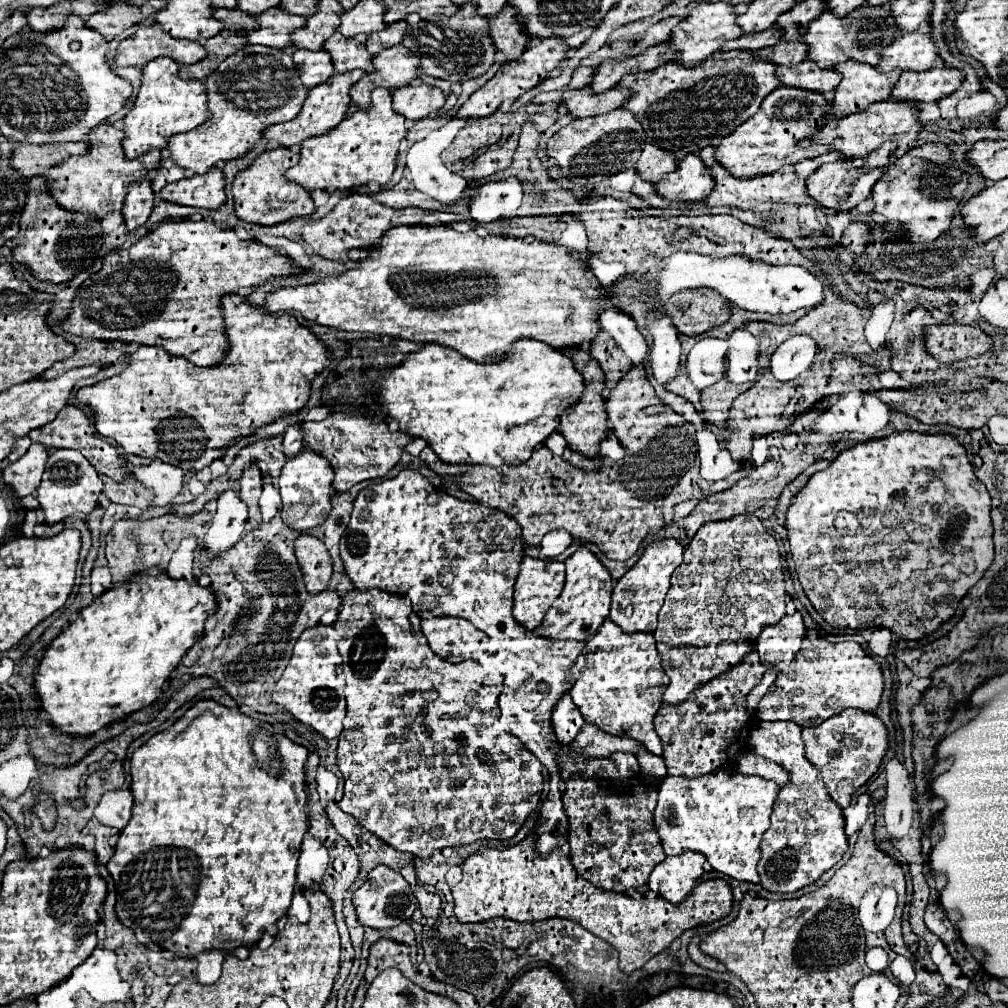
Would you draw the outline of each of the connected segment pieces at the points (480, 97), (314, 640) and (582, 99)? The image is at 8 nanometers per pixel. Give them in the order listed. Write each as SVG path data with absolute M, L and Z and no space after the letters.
M539 38L539 40L533 40L531 46L517 60L511 60L511 62L503 64L497 70L497 74L483 88L479 88L477 92L471 94L471 98L459 108L457 118L475 120L475 118L481 118L481 116L491 116L503 104L503 100L519 98L527 90L539 86L549 76L549 72L559 68L559 64L569 56L569 50L571 48L565 44L563 38Z
M313 626L303 632L293 648L293 656L275 684L273 702L283 706L295 720L311 726L323 738L331 740L343 732L345 718L345 696L337 680L337 666L343 662L337 650L337 632L333 626Z
M581 88L581 90L563 92L561 102L569 110L569 116L585 118L585 116L607 114L607 112L619 108L627 100L627 96L629 96L629 92L621 90L621 88L611 88L601 94L593 94L591 88Z

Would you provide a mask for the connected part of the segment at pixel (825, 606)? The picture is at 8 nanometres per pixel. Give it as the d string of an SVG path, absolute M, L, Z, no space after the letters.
M895 432L889 438L869 440L843 450L827 470L817 472L809 478L807 486L797 494L787 512L787 534L791 544L791 556L799 582L811 600L813 608L833 628L887 628L901 640L921 640L941 628L943 622L953 618L961 598L977 584L993 560L993 524L991 524L991 496L983 482L977 480L973 466L967 458L965 448L949 434L917 434L917 432Z

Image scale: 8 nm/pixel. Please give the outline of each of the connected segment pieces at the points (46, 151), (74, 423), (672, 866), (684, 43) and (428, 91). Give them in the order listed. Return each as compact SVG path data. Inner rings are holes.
M61 142L61 144L17 144L11 166L25 178L43 176L55 164L65 162L71 156L83 156L91 148L89 142Z
M71 404L65 406L53 422L29 432L29 438L45 448L73 448L85 452L93 448L109 450L109 444L103 442L103 436L99 436L85 412Z
M685 852L679 856L667 856L661 864L657 864L649 876L647 886L663 896L671 904L681 904L699 878L703 876L705 856L695 852Z
M717 2L717 4L697 4L687 18L683 18L669 34L669 44L675 52L679 52L679 62L689 68L699 62L703 62L707 56L717 52L721 42L739 38L743 30L735 24L735 14L733 6L727 2Z
M419 84L419 86L403 86L393 92L393 108L395 112L403 114L407 120L421 120L445 104L445 96L439 88Z

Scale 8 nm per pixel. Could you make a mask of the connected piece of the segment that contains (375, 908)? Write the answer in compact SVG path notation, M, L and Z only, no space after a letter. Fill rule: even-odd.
M379 864L369 872L369 878L365 880L365 884L359 890L355 890L353 906L355 906L357 918L363 926L369 926L375 930L385 930L385 928L399 926L405 920L411 920L411 916L417 908L417 900L413 896L411 886L405 882L405 878L399 872Z

